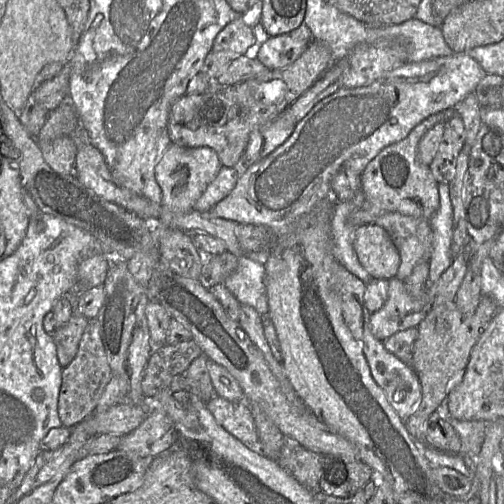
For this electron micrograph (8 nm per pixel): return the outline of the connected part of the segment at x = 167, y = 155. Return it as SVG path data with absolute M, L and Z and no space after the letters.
M171 144L155 167L155 179L161 189L160 204L174 214L194 209L196 201L222 167L219 156L209 147L189 148Z

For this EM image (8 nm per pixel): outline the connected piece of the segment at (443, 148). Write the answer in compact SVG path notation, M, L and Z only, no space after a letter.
M457 113L446 123L430 170L438 183L449 184L455 177L459 153L465 145L466 131L463 119Z

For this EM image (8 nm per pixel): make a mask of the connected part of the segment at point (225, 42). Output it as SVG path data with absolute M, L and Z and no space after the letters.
M236 15L217 35L212 50L226 50L235 54L251 54L256 49L253 27L247 25L242 16Z

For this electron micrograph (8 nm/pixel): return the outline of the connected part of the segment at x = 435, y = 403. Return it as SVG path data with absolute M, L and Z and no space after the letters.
M481 296L477 307L470 313L462 313L455 304L435 304L418 325L411 367L419 379L422 396L416 411L404 421L404 425L421 447L426 446L426 421L446 401L450 390L461 381L473 347L498 310L495 301L488 296Z

